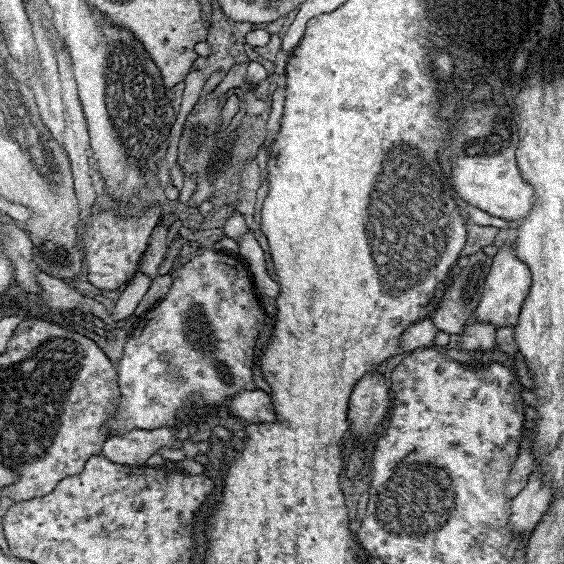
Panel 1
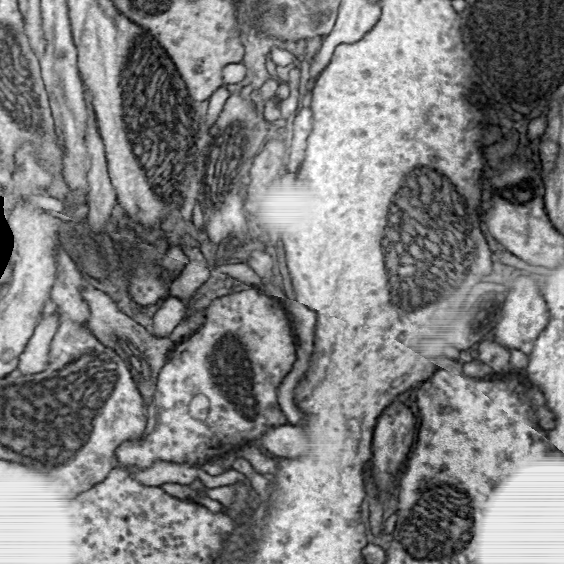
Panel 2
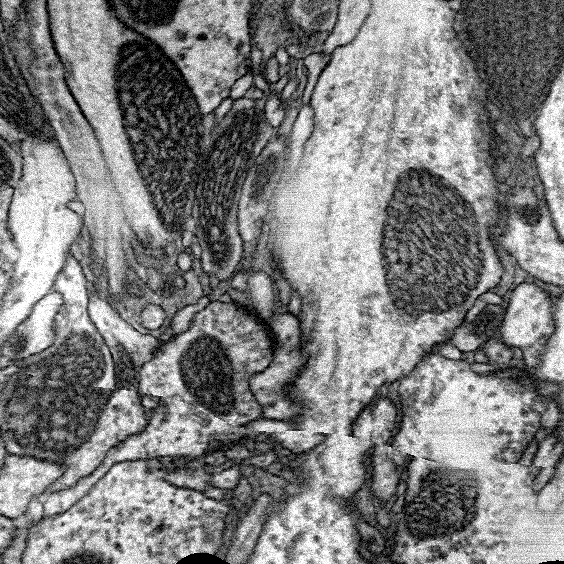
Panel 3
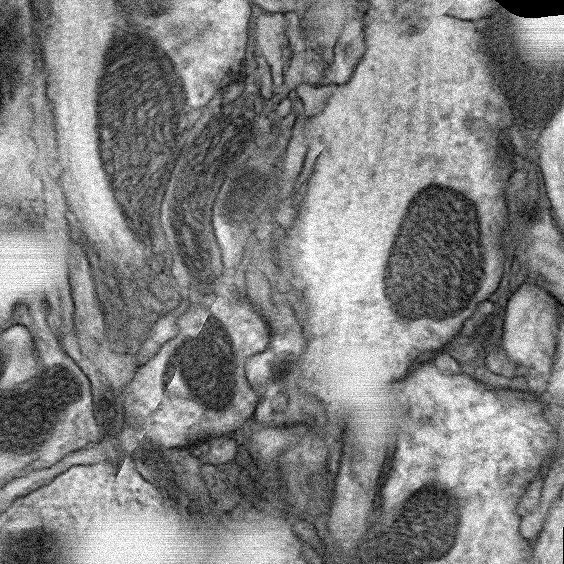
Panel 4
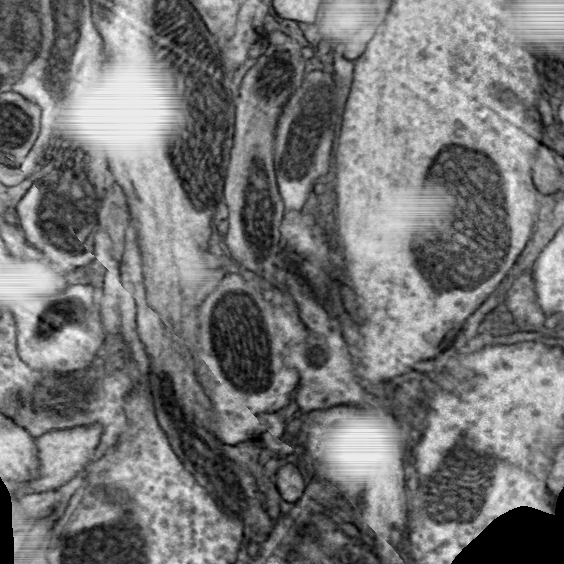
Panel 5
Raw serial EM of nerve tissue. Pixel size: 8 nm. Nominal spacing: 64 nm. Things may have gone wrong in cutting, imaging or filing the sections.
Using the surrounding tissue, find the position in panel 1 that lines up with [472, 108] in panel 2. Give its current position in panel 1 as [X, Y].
[443, 74]

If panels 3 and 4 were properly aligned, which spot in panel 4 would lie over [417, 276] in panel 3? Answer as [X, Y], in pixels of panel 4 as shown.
[416, 284]

